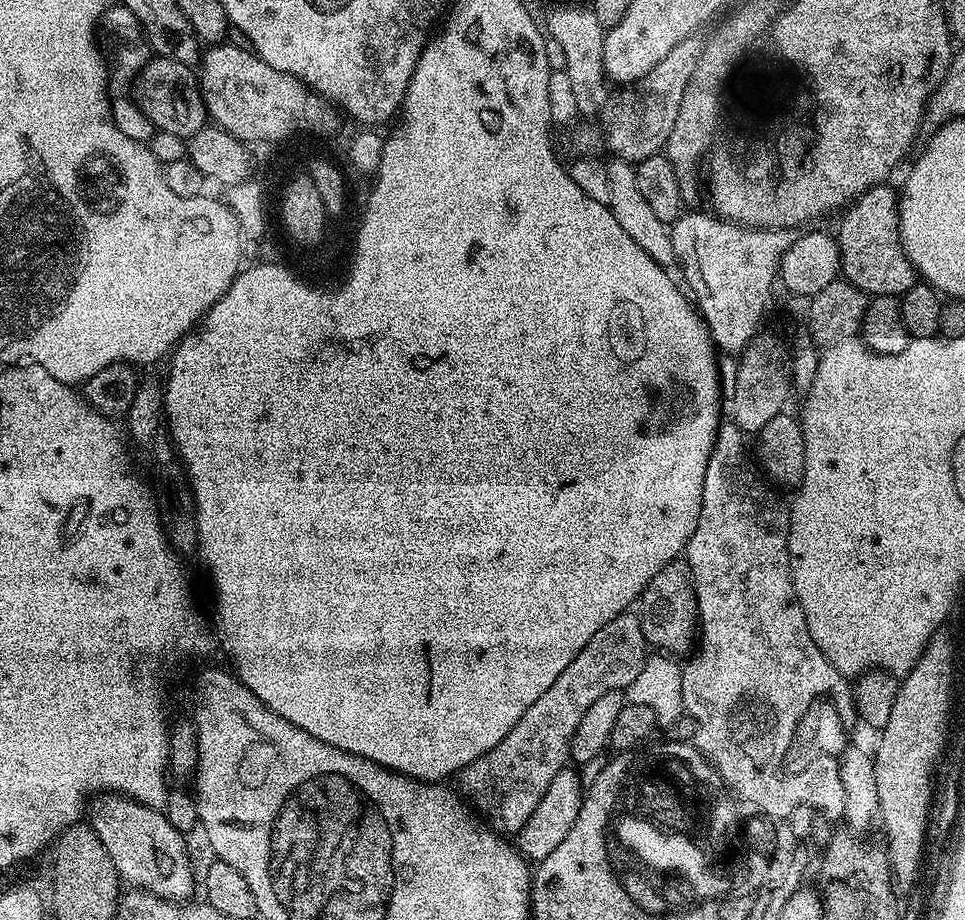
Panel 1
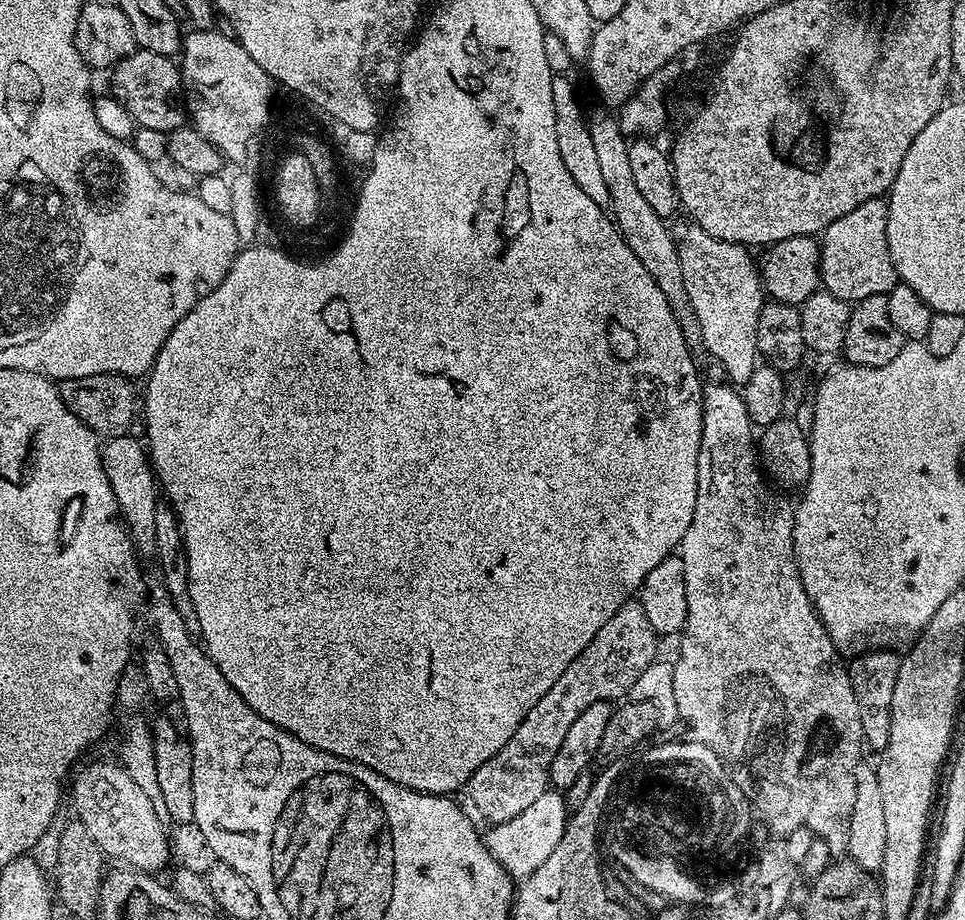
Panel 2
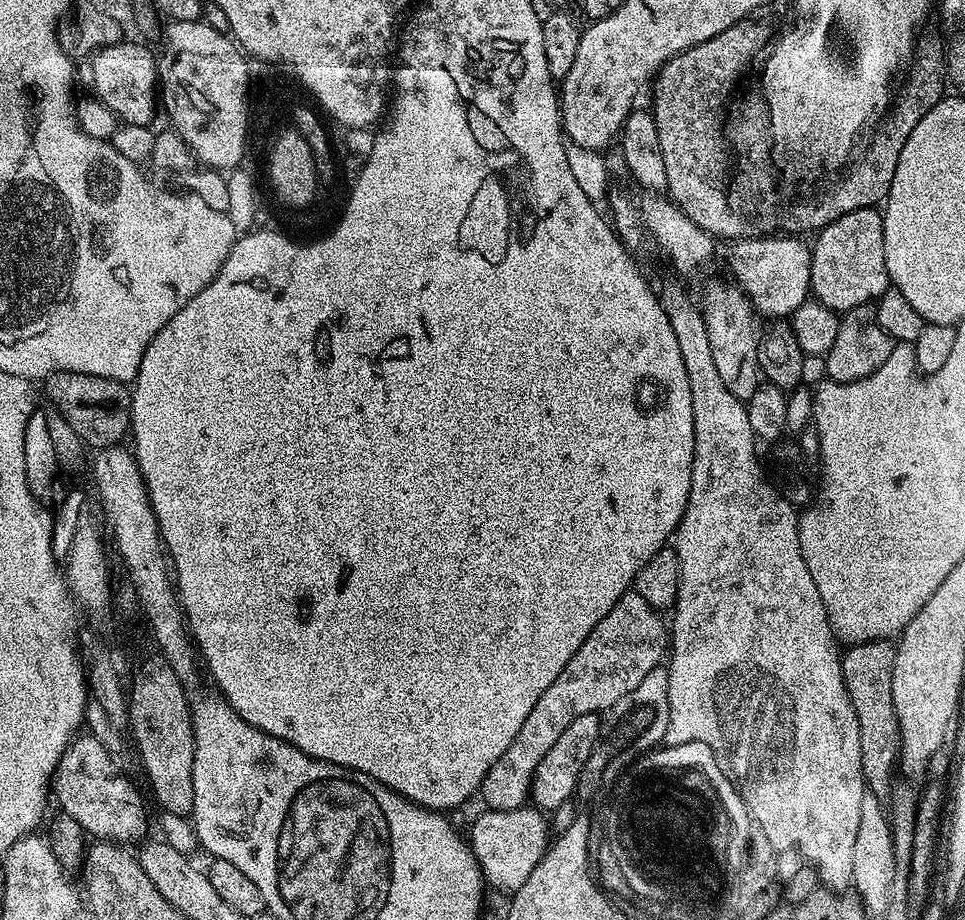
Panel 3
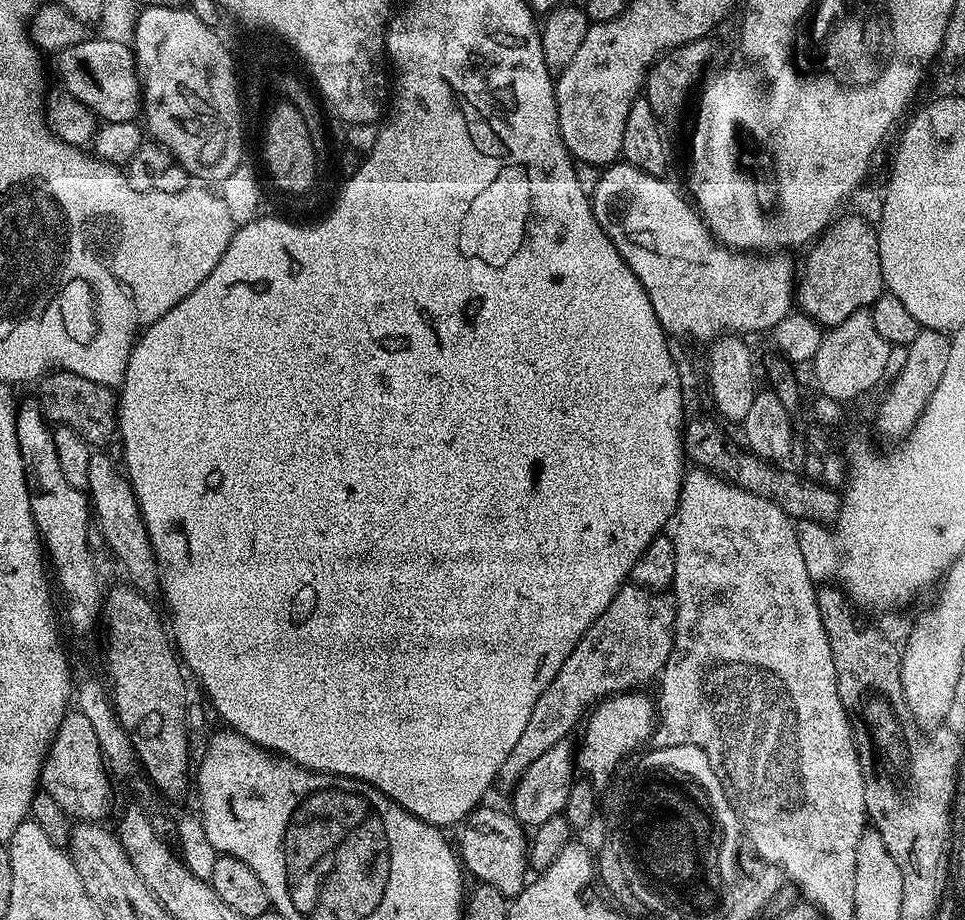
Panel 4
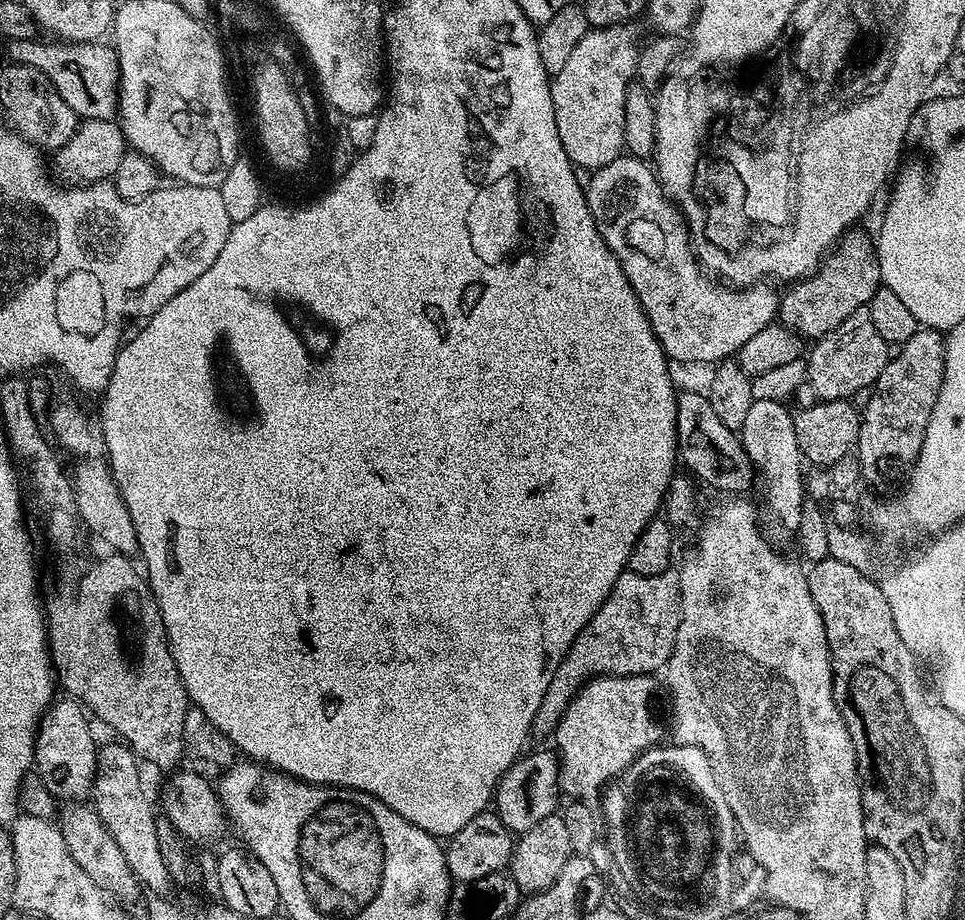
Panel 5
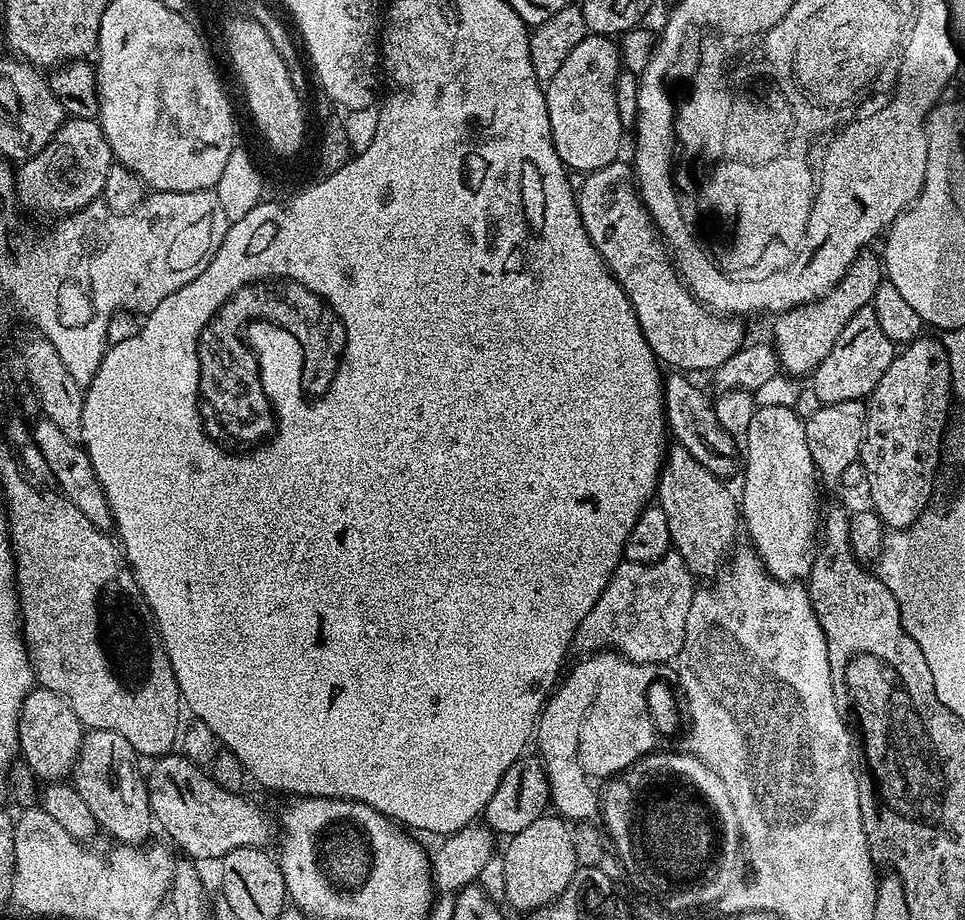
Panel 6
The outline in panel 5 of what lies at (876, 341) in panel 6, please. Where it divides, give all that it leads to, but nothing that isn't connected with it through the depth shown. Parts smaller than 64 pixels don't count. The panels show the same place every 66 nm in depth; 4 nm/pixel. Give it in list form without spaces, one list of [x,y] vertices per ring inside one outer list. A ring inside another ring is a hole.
[[[867,306],[854,310],[854,314],[850,314],[850,318],[842,322],[842,326],[830,330],[830,334],[815,341],[811,348],[806,356],[807,383],[818,390],[820,399],[824,402],[844,400],[855,392],[863,393],[871,389],[890,359],[890,345],[882,338],[882,334],[878,334]]]

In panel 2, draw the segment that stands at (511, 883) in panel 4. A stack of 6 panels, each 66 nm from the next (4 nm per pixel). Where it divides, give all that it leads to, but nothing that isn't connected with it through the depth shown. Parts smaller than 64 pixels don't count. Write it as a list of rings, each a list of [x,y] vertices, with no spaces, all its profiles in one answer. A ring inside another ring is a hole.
[[[560,790],[543,792],[527,810],[522,810],[518,818],[510,818],[510,822],[493,824],[483,833],[484,845],[494,854],[494,858],[507,870],[513,881],[522,882],[542,862],[546,862],[547,856],[562,842],[562,834],[568,825],[570,809],[565,793]]]

